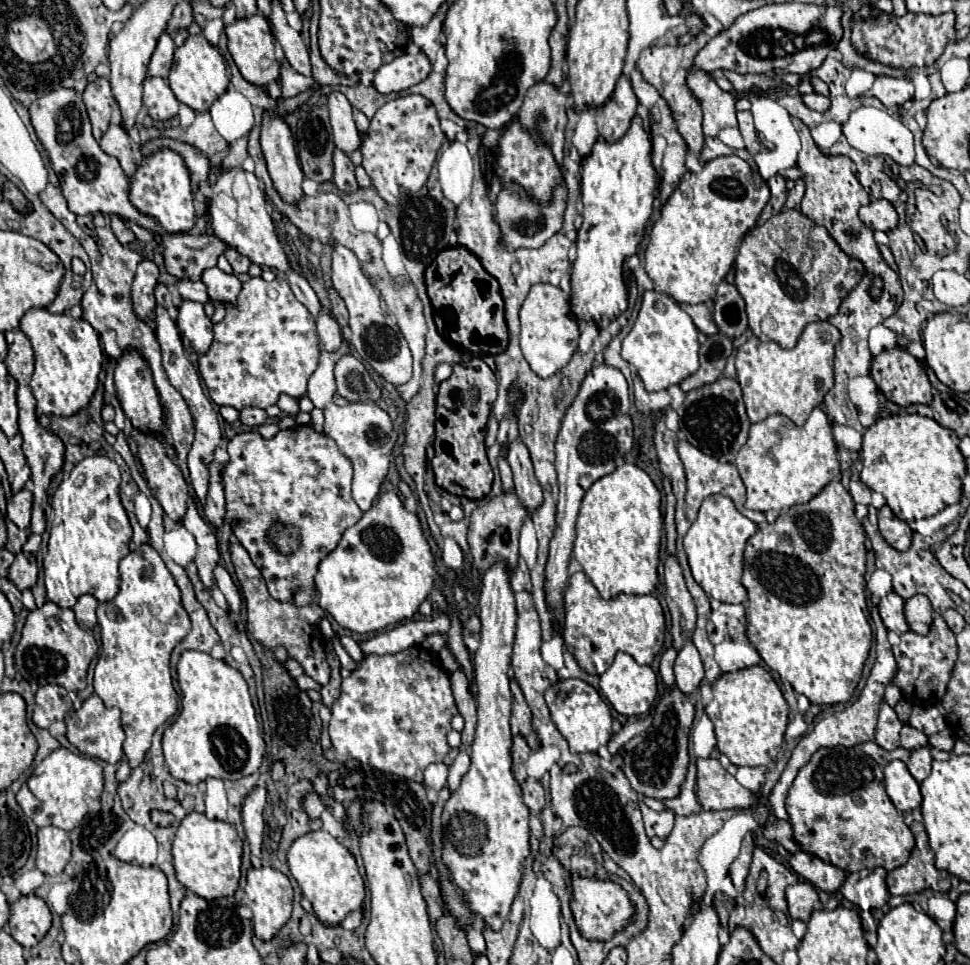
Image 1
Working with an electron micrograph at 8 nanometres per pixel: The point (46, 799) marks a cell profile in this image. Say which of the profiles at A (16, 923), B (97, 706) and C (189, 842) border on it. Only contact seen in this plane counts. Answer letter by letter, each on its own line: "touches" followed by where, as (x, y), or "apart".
A: apart
B: touches (88, 756)
C: apart

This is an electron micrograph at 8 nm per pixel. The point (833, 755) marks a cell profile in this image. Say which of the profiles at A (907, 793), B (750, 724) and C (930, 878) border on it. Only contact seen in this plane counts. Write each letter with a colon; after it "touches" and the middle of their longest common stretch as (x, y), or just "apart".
A: touches (888, 794)
B: apart
C: touches (914, 843)

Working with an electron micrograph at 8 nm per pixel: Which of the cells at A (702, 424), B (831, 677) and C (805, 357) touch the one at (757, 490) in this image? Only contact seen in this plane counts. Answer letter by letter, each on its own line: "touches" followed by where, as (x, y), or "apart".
A: touches (743, 444)
B: touches (811, 498)
C: touches (788, 417)

